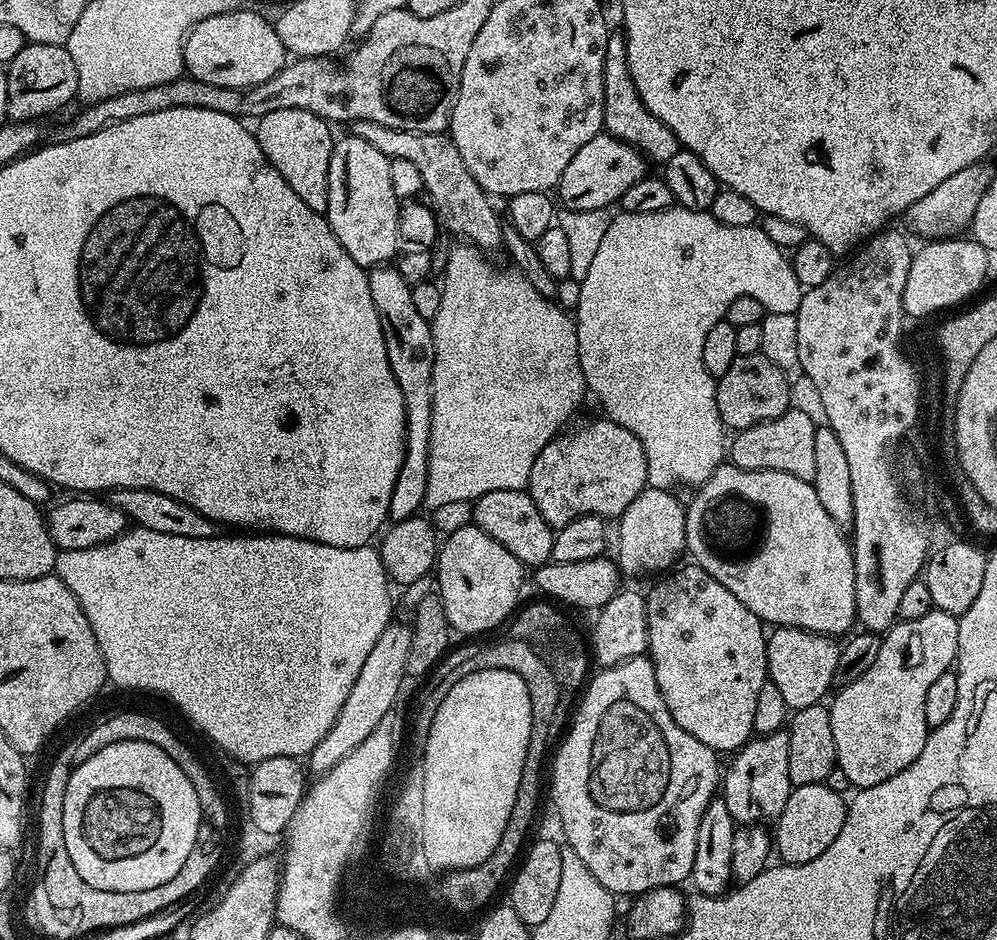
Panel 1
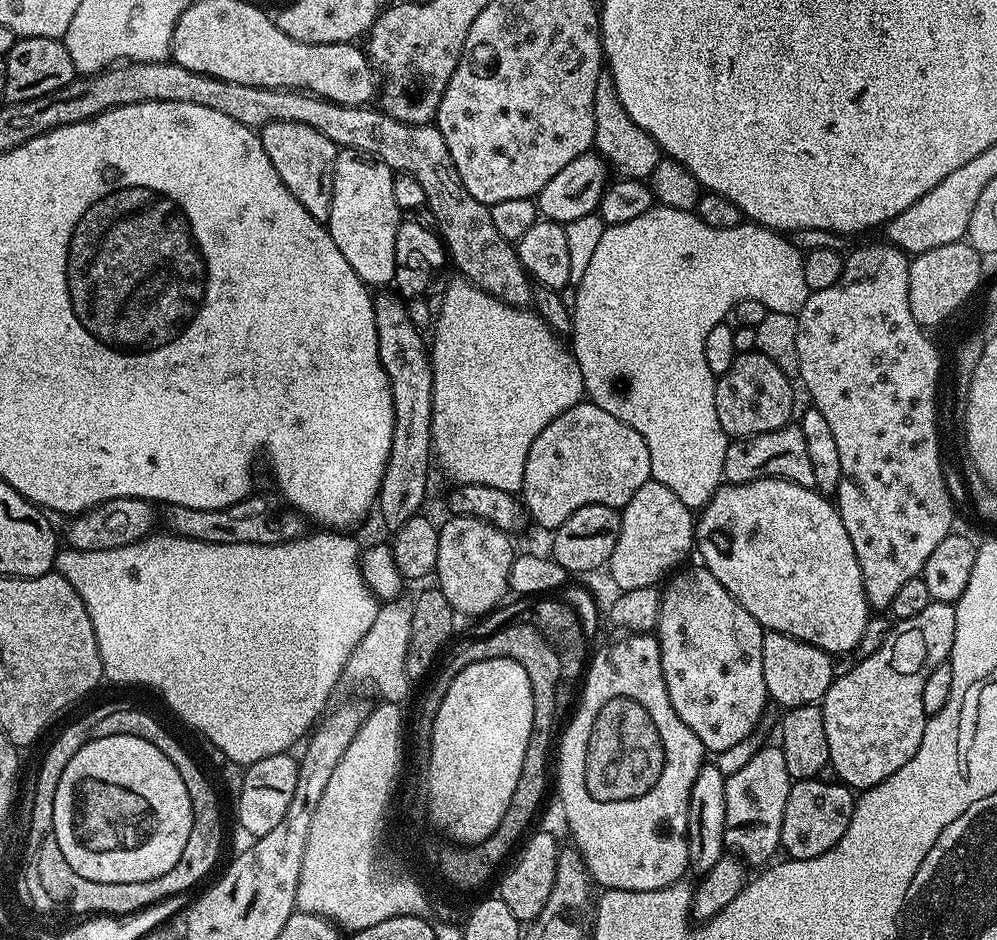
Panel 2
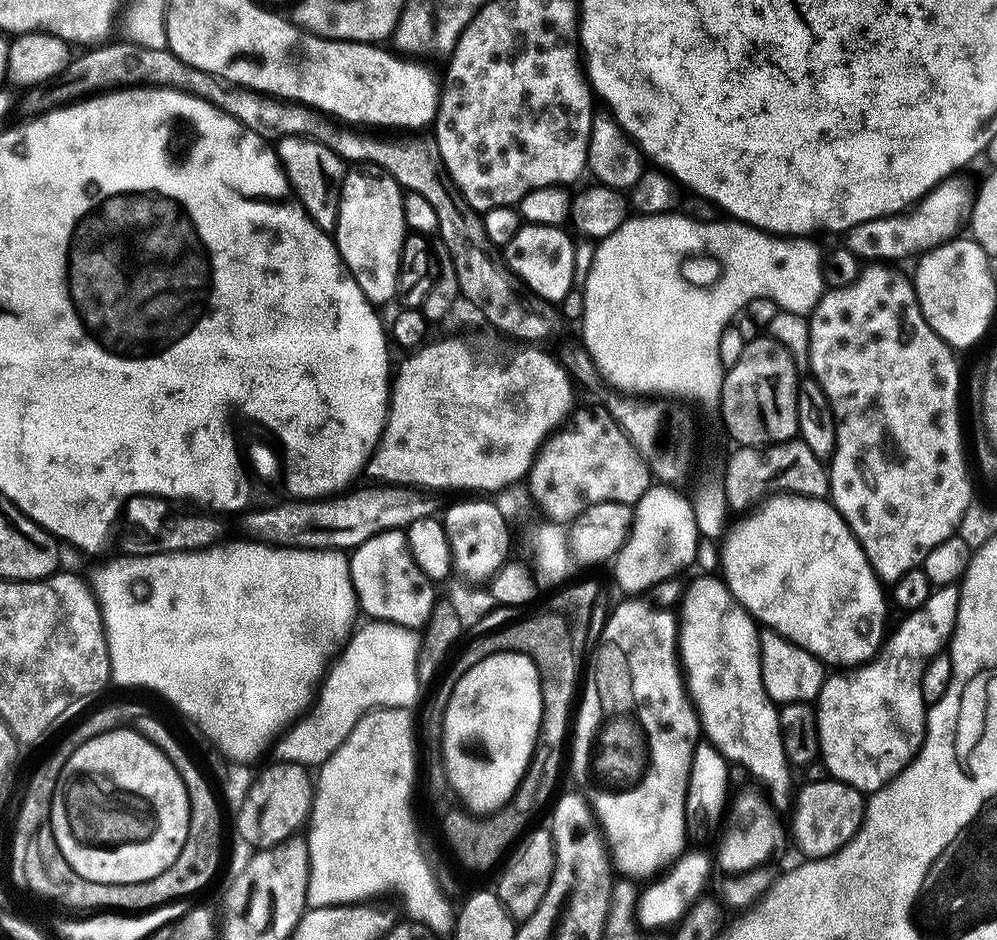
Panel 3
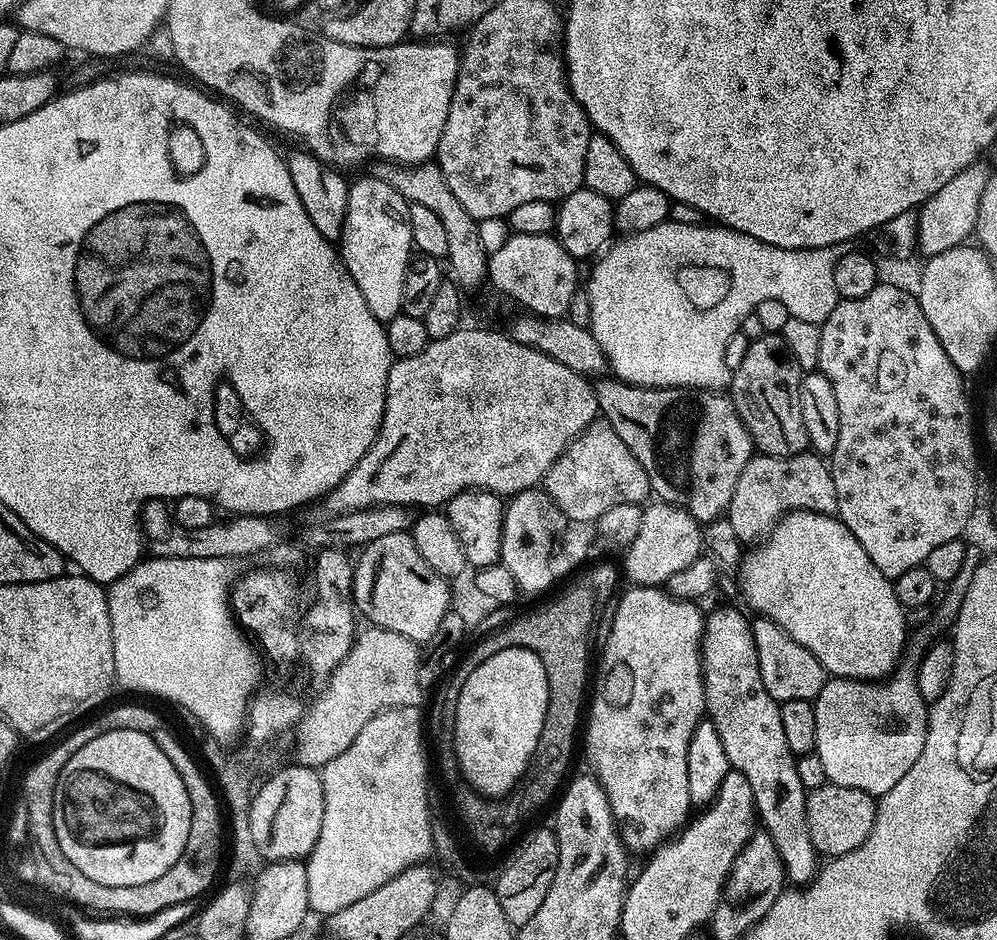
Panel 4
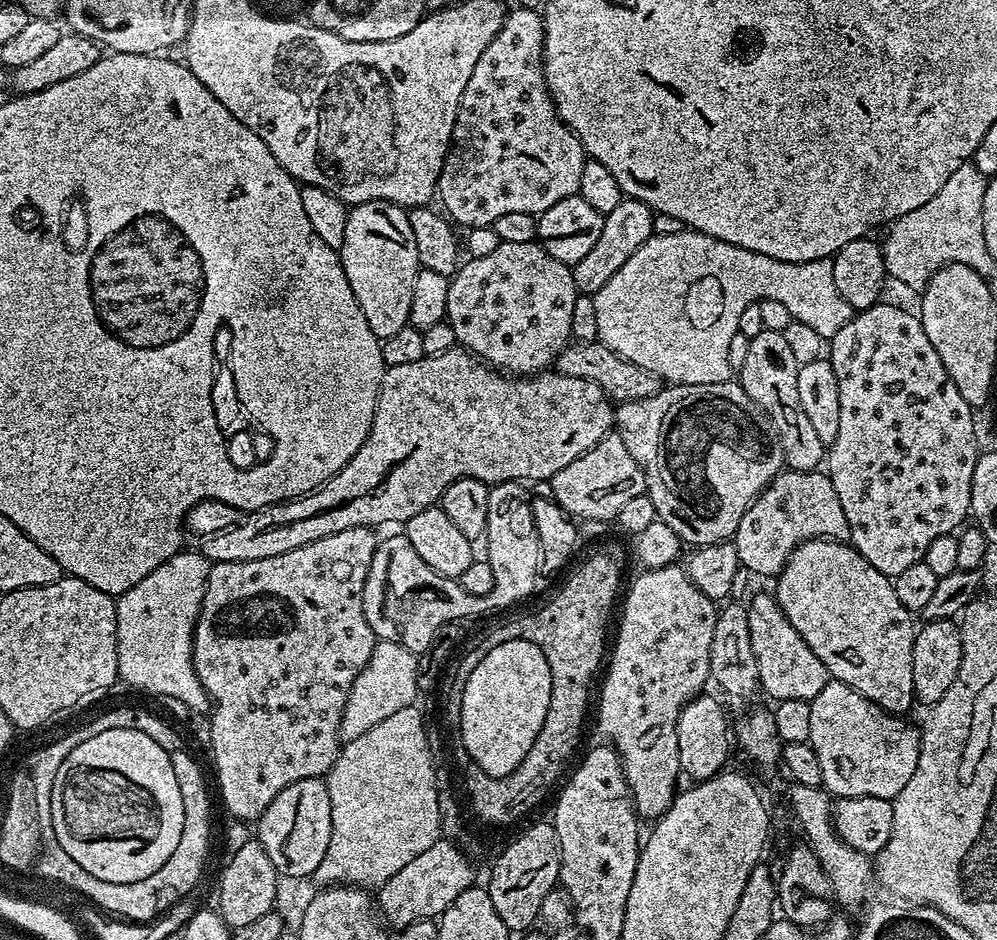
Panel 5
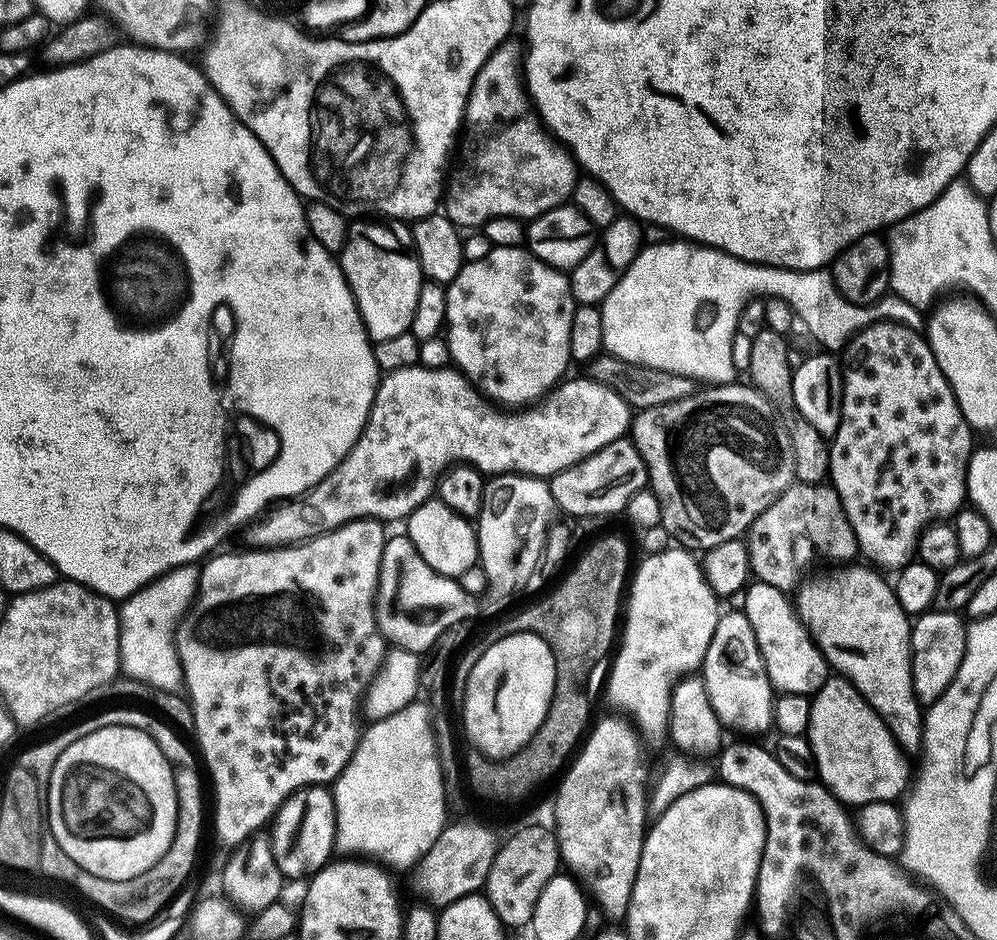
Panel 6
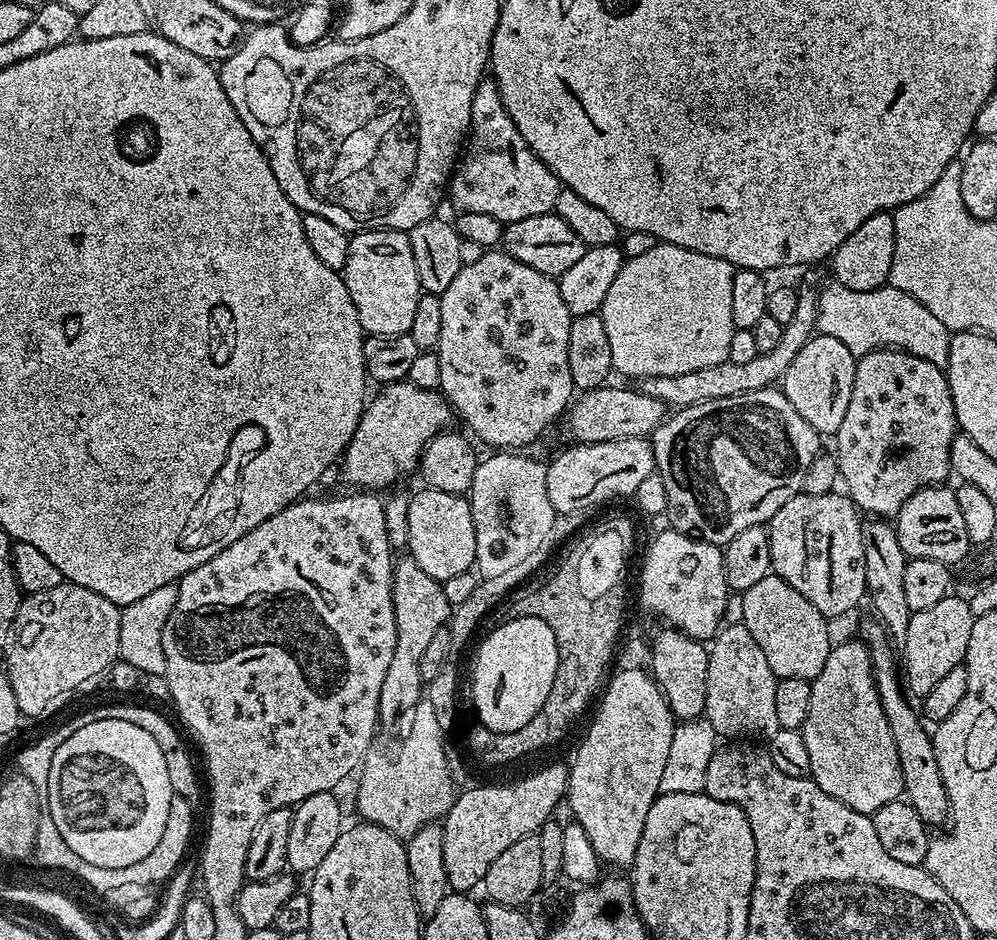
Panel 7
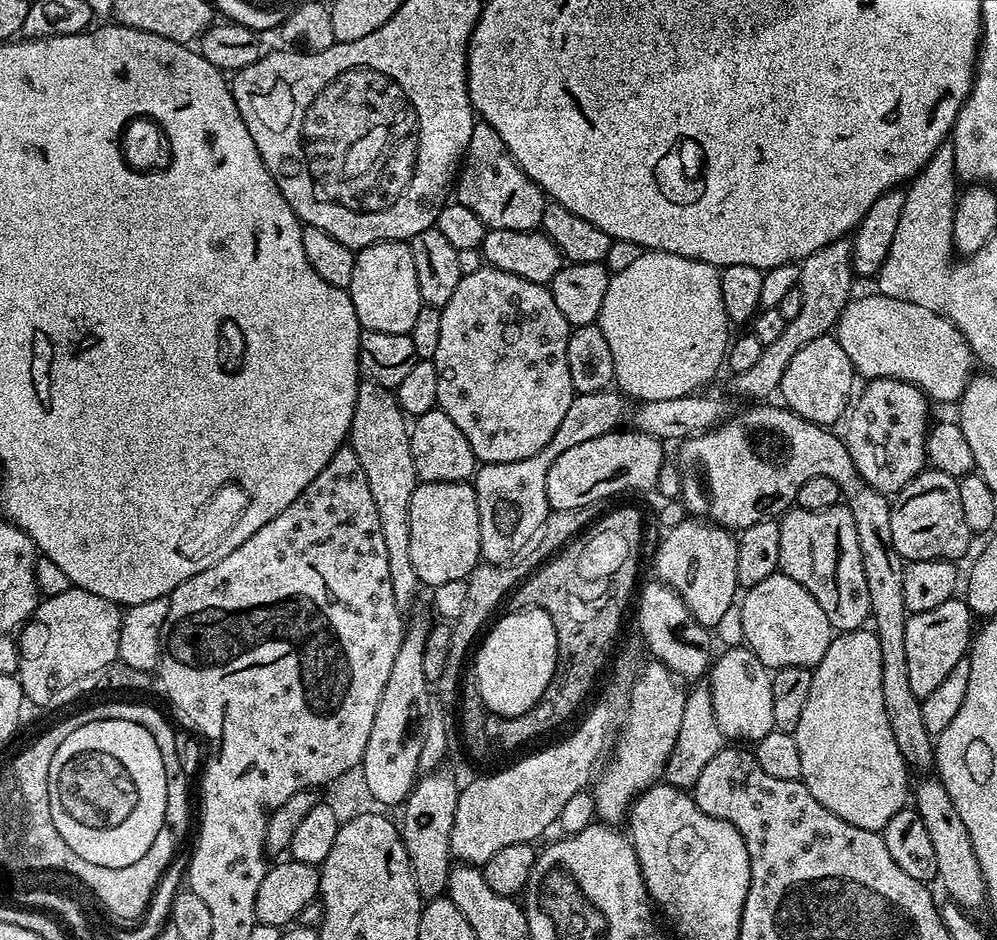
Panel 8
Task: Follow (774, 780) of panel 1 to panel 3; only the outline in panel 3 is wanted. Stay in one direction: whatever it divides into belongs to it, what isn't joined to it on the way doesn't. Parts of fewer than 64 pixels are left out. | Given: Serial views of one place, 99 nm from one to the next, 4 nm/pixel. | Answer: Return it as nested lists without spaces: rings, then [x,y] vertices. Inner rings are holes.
[[[763,791],[761,792],[748,792],[745,796],[738,797],[737,800],[735,797],[726,812],[728,829],[725,830],[724,837],[720,840],[720,849],[716,852],[716,860],[724,872],[748,872],[741,884],[729,886],[728,892],[732,896],[753,895],[752,897],[755,897],[761,891],[762,886],[769,883],[770,876],[764,872],[752,871],[759,864],[766,863],[768,859],[780,853],[786,842],[788,843],[785,825],[783,828],[777,812],[772,806],[773,801]]]

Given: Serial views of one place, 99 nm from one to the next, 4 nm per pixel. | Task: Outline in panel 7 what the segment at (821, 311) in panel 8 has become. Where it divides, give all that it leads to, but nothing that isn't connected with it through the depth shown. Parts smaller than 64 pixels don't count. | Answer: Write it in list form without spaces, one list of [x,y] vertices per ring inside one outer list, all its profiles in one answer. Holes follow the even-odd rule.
[[[815,291],[800,292],[798,311],[794,314],[794,318],[790,318],[790,322],[783,324],[782,342],[778,342],[778,346],[774,346],[774,350],[759,352],[750,362],[730,362],[727,359],[714,366],[702,366],[702,370],[690,370],[670,376],[646,376],[639,381],[639,391],[644,392],[650,398],[656,398],[658,402],[662,402],[669,409],[677,410],[697,407],[698,402],[713,404],[717,398],[734,398],[738,394],[756,393],[764,388],[779,385],[784,379],[786,370],[790,370],[790,362],[794,362],[794,358],[798,358],[798,350],[802,350],[802,346],[806,346],[806,342],[811,340],[817,331],[818,306],[816,298]]]

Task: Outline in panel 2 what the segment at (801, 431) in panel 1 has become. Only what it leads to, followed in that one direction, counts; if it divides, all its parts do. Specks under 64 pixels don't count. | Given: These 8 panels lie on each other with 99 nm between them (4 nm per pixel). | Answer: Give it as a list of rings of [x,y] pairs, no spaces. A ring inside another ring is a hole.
[[[785,426],[774,432],[733,439],[726,450],[724,480],[730,484],[749,484],[755,480],[789,480],[803,488],[816,488],[814,466],[810,466],[810,450],[806,450],[806,438],[800,427]]]

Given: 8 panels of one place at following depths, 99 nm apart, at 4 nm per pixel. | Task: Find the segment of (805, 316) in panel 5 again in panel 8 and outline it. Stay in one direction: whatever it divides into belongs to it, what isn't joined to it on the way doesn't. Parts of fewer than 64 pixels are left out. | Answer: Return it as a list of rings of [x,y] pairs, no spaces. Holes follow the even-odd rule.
[[[644,250],[636,255],[640,256],[634,257],[621,272],[611,273],[598,321],[602,334],[606,334],[610,354],[614,354],[615,383],[625,397],[636,402],[691,396],[722,368],[730,343],[730,321],[722,306],[720,268],[669,252]],[[857,295],[849,300],[834,329],[842,350],[846,350],[846,358],[850,358],[853,373],[857,377],[864,376],[865,381],[894,378],[910,382],[921,388],[932,402],[959,401],[974,372],[972,347],[964,335],[945,316],[926,310],[926,306],[871,295]]]

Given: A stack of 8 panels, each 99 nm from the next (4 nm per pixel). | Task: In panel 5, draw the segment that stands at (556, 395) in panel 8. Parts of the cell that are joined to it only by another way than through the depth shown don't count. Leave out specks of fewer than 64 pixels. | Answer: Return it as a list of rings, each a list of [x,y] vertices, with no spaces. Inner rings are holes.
[[[500,242],[498,250],[494,250],[491,254],[486,254],[486,258],[478,258],[477,260],[469,259],[467,262],[461,263],[460,267],[456,269],[456,275],[449,279],[446,323],[454,330],[457,345],[471,352],[473,356],[483,360],[485,364],[505,374],[515,374],[519,377],[531,376],[551,369],[556,363],[557,356],[564,351],[566,345],[569,343],[572,335],[570,318],[574,314],[574,302],[577,295],[576,283],[572,277],[571,267],[558,262],[558,258],[551,256],[539,242]],[[472,296],[476,300],[481,300],[484,304],[505,304],[506,307],[513,308],[513,312],[472,312]]]

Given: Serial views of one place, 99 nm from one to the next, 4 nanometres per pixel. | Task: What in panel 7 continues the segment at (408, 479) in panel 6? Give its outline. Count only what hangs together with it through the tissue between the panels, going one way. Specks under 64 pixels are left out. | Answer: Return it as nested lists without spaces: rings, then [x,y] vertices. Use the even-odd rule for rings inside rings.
[[[400,380],[396,384],[385,384],[379,389],[376,397],[369,399],[364,405],[364,412],[360,415],[358,426],[354,430],[348,449],[342,457],[344,464],[344,480],[356,490],[380,490],[399,482],[403,476],[417,471],[420,455],[424,448],[441,430],[447,429],[454,420],[454,409],[443,395],[435,388],[414,386],[407,380]],[[605,386],[577,395],[566,412],[568,432],[576,444],[597,444],[622,438],[651,437],[652,432],[666,419],[666,405],[644,392],[628,388]]]

